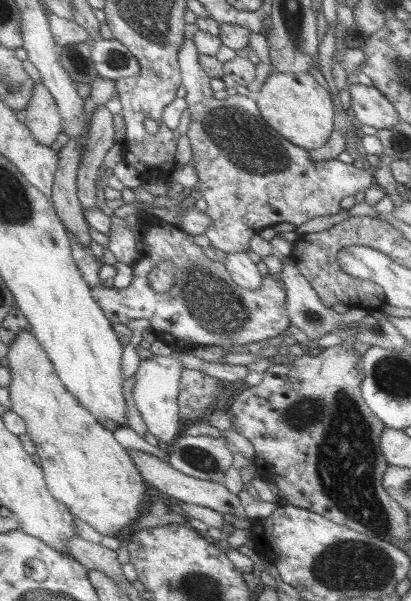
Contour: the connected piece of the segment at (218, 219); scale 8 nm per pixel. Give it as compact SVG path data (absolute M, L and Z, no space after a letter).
M189 31L178 52L178 65L181 91L188 103L191 118L187 136L198 174L197 187L208 205L205 214L211 221L203 234L210 239L212 248L216 247L226 254L248 252L250 238L264 228L277 228L281 223L298 228L313 217L336 215L342 209L342 199L365 192L375 184L373 177L364 168L356 167L356 164L349 165L338 159L314 163L307 149L290 143L265 123L255 104L255 96L247 98L246 95L236 94L226 95L226 99L215 99L210 88L211 78L202 70L199 57Z

